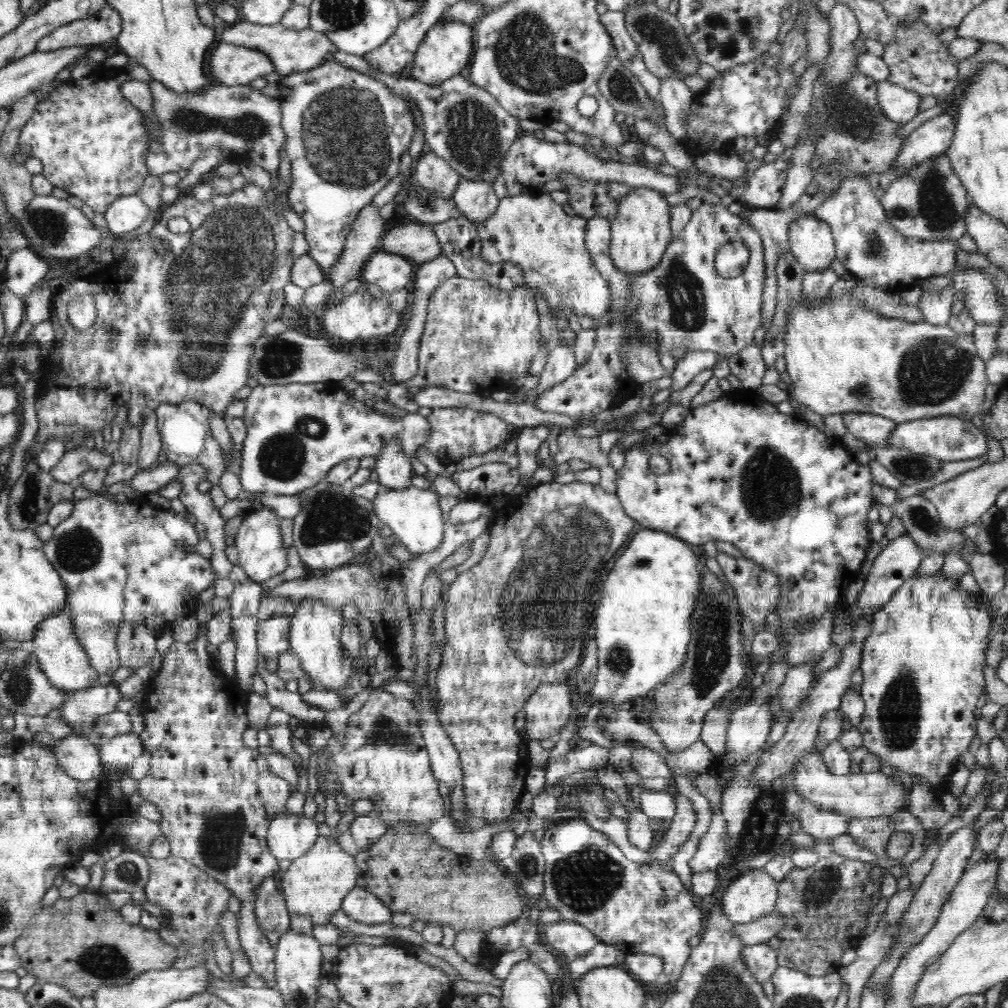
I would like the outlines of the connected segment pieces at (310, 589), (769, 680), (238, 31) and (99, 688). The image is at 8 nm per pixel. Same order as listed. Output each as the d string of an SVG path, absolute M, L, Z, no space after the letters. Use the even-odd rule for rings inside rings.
M350 564L349 566L338 568L338 570L329 570L323 576L313 576L313 574L307 573L305 577L278 584L274 590L264 590L262 597L278 597L294 601L314 598L324 603L325 606L338 609L341 609L342 606L348 603L355 604L362 617L372 621L374 636L378 639L381 648L394 658L395 665L412 670L412 672L415 669L415 652L413 652L414 621L412 621L410 611L408 611L408 606L406 606L406 587L395 576L386 577L382 574L382 578L373 579L367 564Z
M726 398L710 401L697 408L691 409L682 424L673 426L666 442L654 444L645 443L643 445L633 446L629 451L626 451L624 466L620 470L617 470L616 493L623 509L628 513L628 516L632 517L640 524L640 528L667 532L672 536L686 541L687 544L692 546L703 546L707 542L714 543L716 540L732 543L740 550L746 559L752 560L755 564L760 564L769 572L774 572L781 581L781 598L778 602L777 614L780 614L781 622L783 623L781 628L783 628L783 630L777 635L783 638L783 642L780 644L780 648L772 653L772 666L770 666L763 675L764 680L762 684L753 691L751 695L753 698L736 709L731 714L730 720L728 720L726 751L733 756L733 764L736 764L736 766L742 764L742 760L744 760L746 756L752 756L754 752L758 752L758 750L766 744L766 740L769 737L769 732L774 722L774 717L772 717L771 708L769 707L770 702L772 702L772 698L777 698L779 690L782 684L784 684L784 680L786 680L785 676L787 670L790 668L789 664L785 662L785 658L783 658L783 652L787 649L790 641L793 641L796 636L806 634L802 633L802 626L804 626L804 624L811 624L811 628L807 631L810 632L814 630L818 618L835 612L835 607L837 607L837 604L844 598L846 589L855 580L860 566L867 558L867 553L873 542L872 537L870 537L870 520L868 519L868 511L875 500L874 497L872 497L873 483L874 480L869 465L863 465L855 461L854 454L843 447L842 437L828 437L805 420L798 420L794 416L778 411L777 405L772 406L772 403L768 404L768 401L762 402L762 406L738 404L738 402L726 400ZM654 455L663 456L668 460L670 465L668 472L656 474L650 471L650 468L648 468L648 460Z
M243 19L230 25L228 30L220 35L219 42L238 44L266 53L272 59L275 71L282 76L320 67L328 61L332 61L334 52L339 51L338 46L330 41L327 34L310 27L296 30L283 27L281 23L262 25Z
M103 680L87 690L65 693L68 694L68 700L62 704L60 719L64 720L65 724L70 723L72 727L70 735L82 735L88 737L90 743L101 745L104 739L92 729L100 716L116 710L116 705L123 698L120 690ZM86 728L90 732L86 732Z

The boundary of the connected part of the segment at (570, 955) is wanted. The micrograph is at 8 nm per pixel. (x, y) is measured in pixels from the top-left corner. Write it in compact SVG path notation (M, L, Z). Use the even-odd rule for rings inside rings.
M560 920L541 927L542 940L545 944L564 956L565 965L578 955L592 950L599 940L588 928L576 921Z

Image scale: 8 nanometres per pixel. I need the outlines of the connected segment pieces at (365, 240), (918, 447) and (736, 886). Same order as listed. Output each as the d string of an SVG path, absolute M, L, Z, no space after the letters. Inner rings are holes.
M371 203L365 207L351 225L350 234L346 239L346 244L338 257L337 263L331 268L329 281L333 288L342 288L346 282L355 277L360 277L362 267L366 261L378 250L384 233L384 220L379 214L379 210Z
M940 415L932 418L916 419L896 425L887 441L888 446L905 448L916 454L928 454L938 461L952 462L968 460L986 454L988 444L986 435L972 421L964 417Z
M764 868L750 869L734 876L727 890L722 890L722 911L728 920L738 924L746 924L761 916L772 913L776 909L778 899L778 882Z

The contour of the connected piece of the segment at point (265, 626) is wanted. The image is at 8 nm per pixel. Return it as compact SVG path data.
M272 616L260 621L257 631L257 649L263 657L278 657L290 649L288 636L291 630L291 618Z

